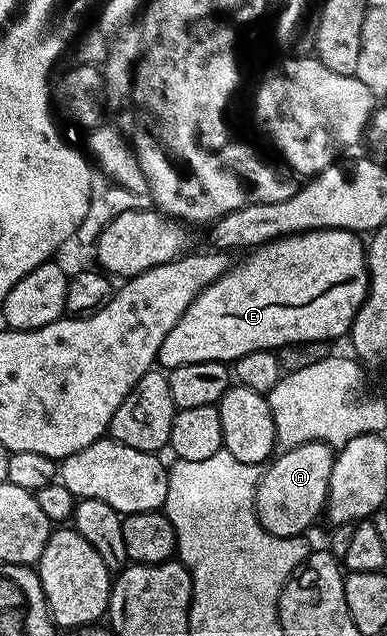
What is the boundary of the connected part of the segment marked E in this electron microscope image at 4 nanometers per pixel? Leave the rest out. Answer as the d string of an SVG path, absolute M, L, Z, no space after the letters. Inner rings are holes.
M312 229L310 233L294 233L291 237L283 237L280 241L268 242L264 247L258 248L241 266L230 268L228 273L208 285L203 292L194 299L187 307L187 311L171 327L171 331L163 339L163 343L157 352L156 364L162 370L168 371L177 369L180 365L187 363L203 363L204 361L220 361L222 363L232 363L238 361L243 355L254 353L260 349L266 351L280 350L280 345L301 345L304 341L325 341L328 337L344 338L353 325L353 320L357 312L365 304L365 297L369 293L369 263L367 260L367 249L362 238L349 229Z

